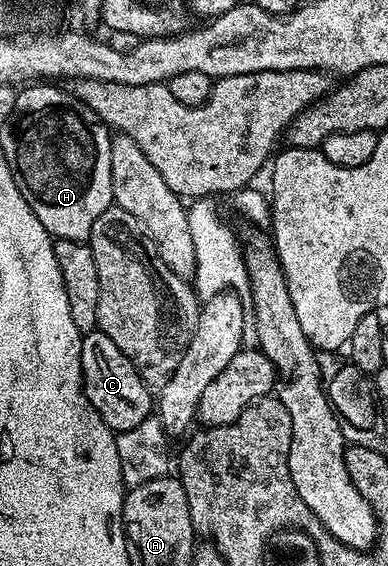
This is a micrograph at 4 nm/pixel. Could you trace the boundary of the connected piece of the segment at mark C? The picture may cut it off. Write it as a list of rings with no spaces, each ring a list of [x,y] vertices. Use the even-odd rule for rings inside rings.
[[[100,330],[85,332],[82,336],[82,389],[96,413],[110,430],[119,433],[134,429],[152,415],[152,391],[140,377],[140,373],[116,349],[112,337]]]

